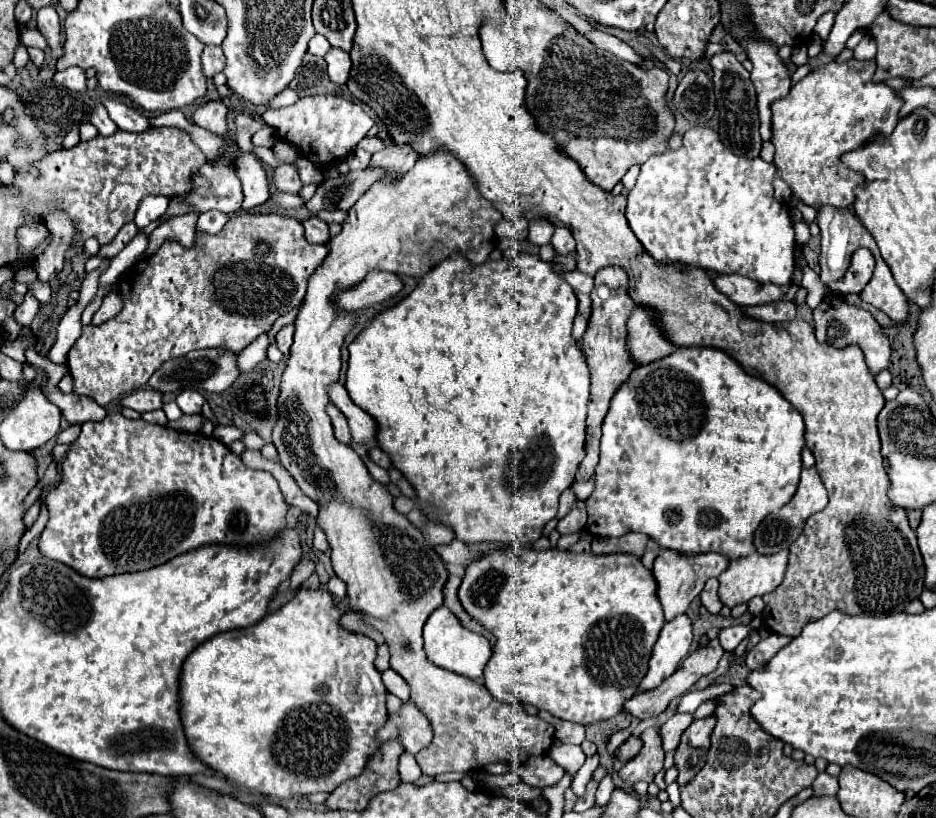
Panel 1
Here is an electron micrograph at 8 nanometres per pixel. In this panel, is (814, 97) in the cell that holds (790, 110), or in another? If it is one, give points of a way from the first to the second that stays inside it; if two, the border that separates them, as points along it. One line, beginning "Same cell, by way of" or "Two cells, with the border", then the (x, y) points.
Same cell, by way of (804, 109)

